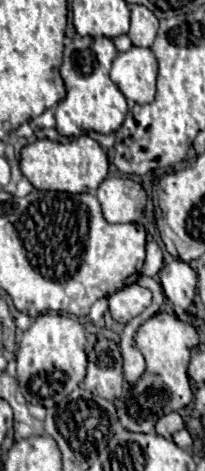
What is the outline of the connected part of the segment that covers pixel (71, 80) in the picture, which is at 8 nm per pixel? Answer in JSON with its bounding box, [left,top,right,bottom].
[56,38,128,136]

